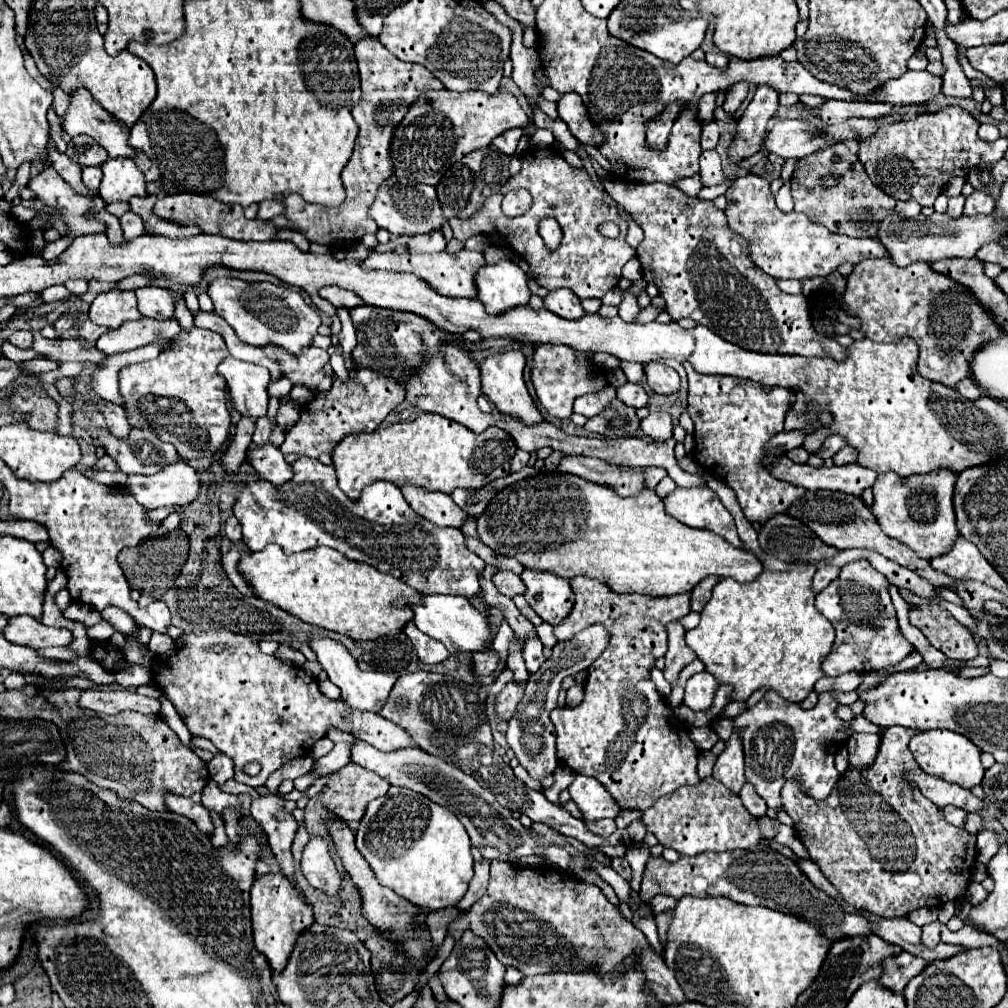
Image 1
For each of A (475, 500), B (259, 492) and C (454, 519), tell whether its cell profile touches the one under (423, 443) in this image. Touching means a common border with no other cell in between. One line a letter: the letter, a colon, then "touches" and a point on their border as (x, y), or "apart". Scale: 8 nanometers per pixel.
A: touches (483, 486)
B: touches (363, 488)
C: touches (424, 488)

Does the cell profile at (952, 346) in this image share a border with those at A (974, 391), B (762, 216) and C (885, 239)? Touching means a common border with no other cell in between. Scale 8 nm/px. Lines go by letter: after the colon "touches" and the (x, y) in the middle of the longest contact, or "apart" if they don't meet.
A: touches (962, 381)
B: touches (872, 257)
C: touches (908, 264)

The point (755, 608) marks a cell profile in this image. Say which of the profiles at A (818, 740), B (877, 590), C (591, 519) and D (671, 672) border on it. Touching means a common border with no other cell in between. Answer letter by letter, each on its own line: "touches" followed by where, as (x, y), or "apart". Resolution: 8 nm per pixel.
A: touches (782, 695)
B: touches (834, 630)
C: touches (740, 581)
D: touches (688, 645)

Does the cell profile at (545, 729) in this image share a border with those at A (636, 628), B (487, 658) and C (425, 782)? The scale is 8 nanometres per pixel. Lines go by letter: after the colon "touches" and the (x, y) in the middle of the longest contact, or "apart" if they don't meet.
A: touches (585, 628)
B: apart
C: apart

